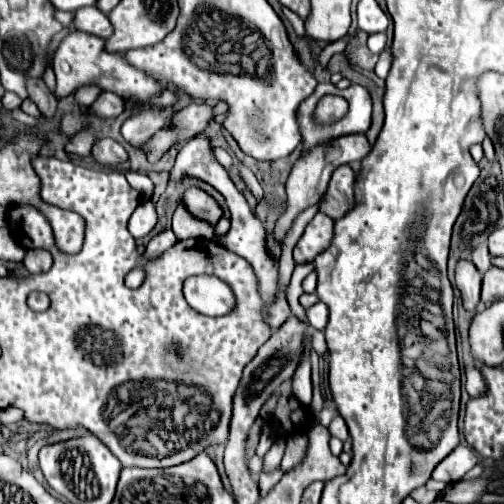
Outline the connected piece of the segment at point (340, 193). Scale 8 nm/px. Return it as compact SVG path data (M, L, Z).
M342 164L334 170L332 180L328 184L326 196L320 202L320 212L328 214L330 218L344 216L352 206L352 184L354 184L354 172L348 164Z

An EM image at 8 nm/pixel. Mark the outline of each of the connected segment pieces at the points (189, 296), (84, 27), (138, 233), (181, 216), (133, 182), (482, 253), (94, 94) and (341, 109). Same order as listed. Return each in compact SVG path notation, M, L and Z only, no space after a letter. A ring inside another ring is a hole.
M192 276L184 282L186 302L206 316L222 316L234 308L234 294L215 276Z
M96 6L90 8L80 8L74 12L74 26L82 32L96 34L100 38L110 38L114 34L112 22L104 12L100 12Z
M144 200L140 202L140 206L134 210L134 214L130 216L130 222L128 222L128 230L134 238L142 238L146 236L152 228L156 226L156 210L152 206L150 200Z
M180 204L178 210L174 212L172 218L172 232L176 234L178 240L188 240L188 238L212 238L214 230L210 226L206 226L206 222L198 222L196 218L190 218L190 214L186 214L184 206Z
M128 172L128 174L126 174L126 180L128 180L128 184L130 184L134 190L138 190L144 198L150 198L150 196L152 196L152 192L154 192L154 182L152 182L144 172Z
M478 246L478 250L472 252L472 262L478 266L478 270L484 274L492 266L492 256L488 252L488 246Z
M82 88L80 92L74 94L74 100L78 106L90 106L98 98L100 90L98 88Z
M324 96L314 110L314 120L320 126L330 126L342 120L346 114L348 114L348 102L342 96Z

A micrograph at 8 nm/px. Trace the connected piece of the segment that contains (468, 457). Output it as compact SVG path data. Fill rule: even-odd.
M456 446L432 472L434 480L442 480L446 484L454 484L462 480L462 476L476 466L478 458L468 446Z

